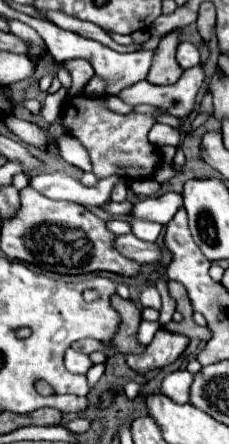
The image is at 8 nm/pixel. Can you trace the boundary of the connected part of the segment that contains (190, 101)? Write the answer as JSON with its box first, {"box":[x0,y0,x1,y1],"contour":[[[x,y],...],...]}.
{"box":[118,67,204,119],"contour":[[[192,67],[184,71],[184,75],[168,87],[156,87],[148,81],[140,81],[132,85],[128,91],[122,91],[118,97],[130,105],[148,103],[152,107],[164,109],[166,113],[184,119],[188,117],[198,103],[198,91],[204,85],[204,69]]]}

